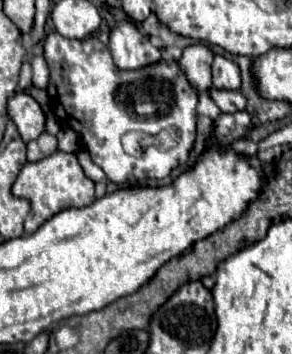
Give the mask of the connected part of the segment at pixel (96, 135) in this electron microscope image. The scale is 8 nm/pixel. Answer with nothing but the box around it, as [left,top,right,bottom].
[44,32,198,184]

